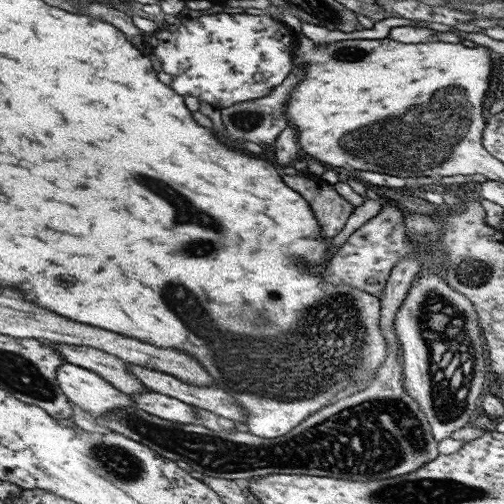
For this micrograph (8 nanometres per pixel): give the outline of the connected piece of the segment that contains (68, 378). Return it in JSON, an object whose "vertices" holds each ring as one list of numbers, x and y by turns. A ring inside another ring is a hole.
{"vertices":[[67,362,58,368,56,379,74,407,84,411,94,420,106,416,112,410,135,406,130,395,92,372,92,369]]}

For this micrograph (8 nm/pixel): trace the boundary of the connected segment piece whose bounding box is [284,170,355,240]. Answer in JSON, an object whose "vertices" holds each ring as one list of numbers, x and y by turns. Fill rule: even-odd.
{"vertices":[[302,170,294,176,284,176,288,188,298,192,312,208,322,232,319,237,332,239,343,230,346,220,354,210,354,206,334,190,321,176]]}

